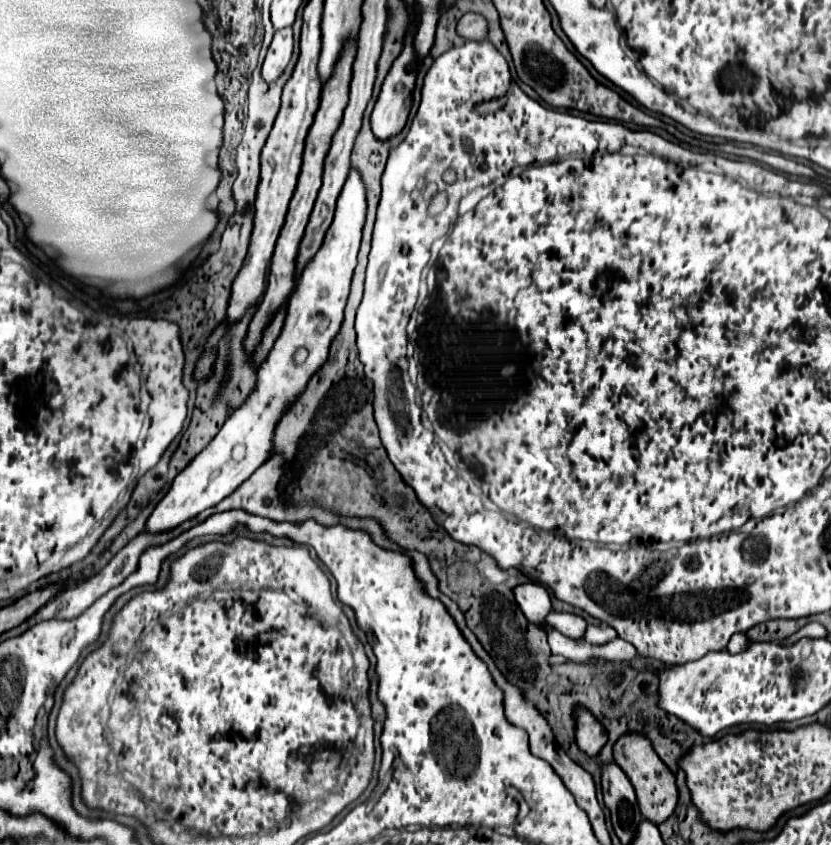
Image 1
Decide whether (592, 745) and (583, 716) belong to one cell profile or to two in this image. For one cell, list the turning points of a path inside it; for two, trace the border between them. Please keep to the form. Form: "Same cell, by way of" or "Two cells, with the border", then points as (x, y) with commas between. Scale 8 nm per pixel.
Same cell, by way of (587, 731)

